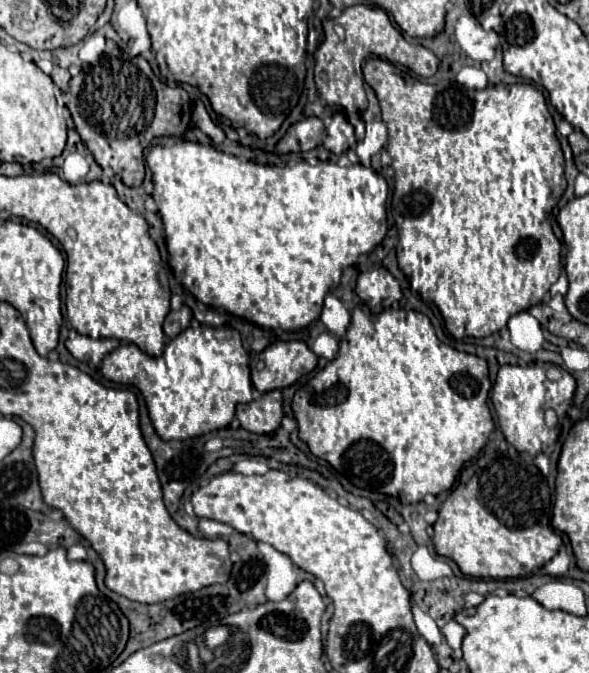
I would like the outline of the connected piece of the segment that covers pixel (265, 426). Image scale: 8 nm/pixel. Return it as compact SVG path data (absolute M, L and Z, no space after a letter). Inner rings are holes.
M280 391L264 393L260 399L236 407L236 417L240 419L240 425L252 433L274 433L280 427L282 415L284 411Z

